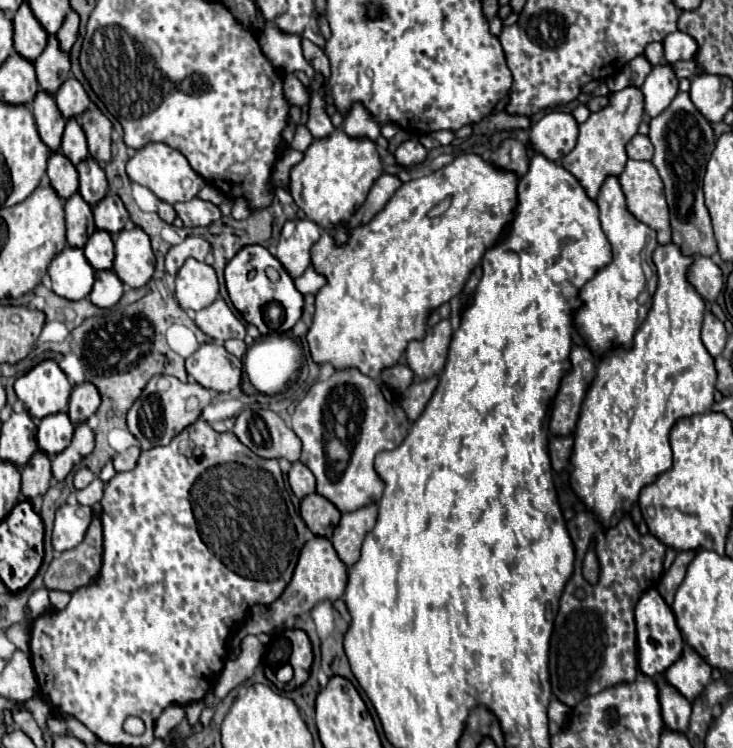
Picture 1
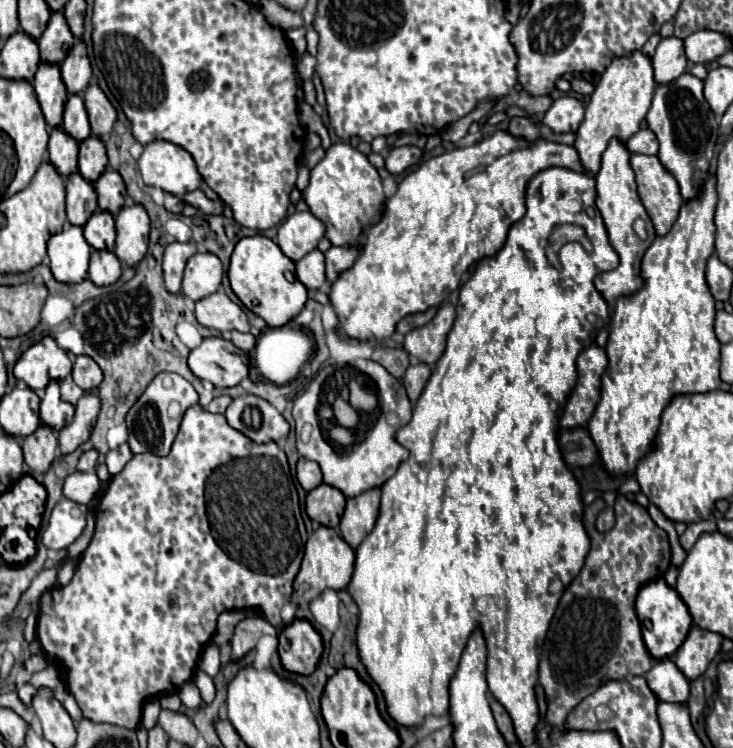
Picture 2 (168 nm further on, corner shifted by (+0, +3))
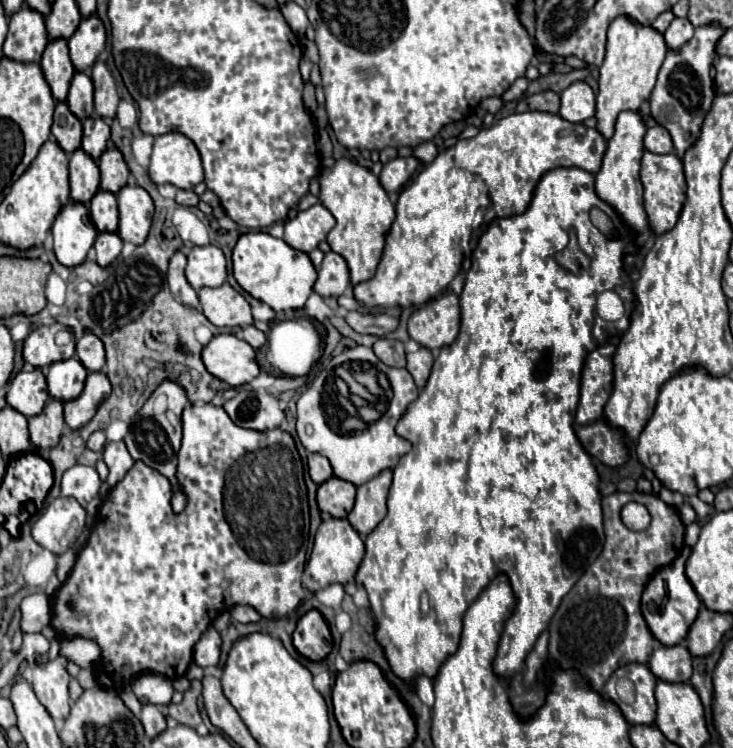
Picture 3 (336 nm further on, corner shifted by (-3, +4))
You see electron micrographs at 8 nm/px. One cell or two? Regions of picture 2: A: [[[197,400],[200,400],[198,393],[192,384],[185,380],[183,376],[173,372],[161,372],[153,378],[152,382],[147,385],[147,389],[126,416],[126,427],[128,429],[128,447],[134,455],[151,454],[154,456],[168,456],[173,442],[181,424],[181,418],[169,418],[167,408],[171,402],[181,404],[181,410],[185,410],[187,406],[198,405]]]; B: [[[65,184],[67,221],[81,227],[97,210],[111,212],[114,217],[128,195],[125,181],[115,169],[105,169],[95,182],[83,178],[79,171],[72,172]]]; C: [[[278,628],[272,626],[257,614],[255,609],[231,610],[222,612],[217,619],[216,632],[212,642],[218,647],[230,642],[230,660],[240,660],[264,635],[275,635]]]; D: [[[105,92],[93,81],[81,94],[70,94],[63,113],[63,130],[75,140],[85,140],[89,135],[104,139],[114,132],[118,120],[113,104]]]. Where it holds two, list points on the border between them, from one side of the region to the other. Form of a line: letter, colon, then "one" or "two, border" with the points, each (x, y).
A: one
B: two, border (94, 182), (96, 196), (98, 209)
C: two, border (257, 614), (245, 616), (234, 627), (230, 641)
D: two, border (81, 94), (89, 123), (88, 130), (91, 134)

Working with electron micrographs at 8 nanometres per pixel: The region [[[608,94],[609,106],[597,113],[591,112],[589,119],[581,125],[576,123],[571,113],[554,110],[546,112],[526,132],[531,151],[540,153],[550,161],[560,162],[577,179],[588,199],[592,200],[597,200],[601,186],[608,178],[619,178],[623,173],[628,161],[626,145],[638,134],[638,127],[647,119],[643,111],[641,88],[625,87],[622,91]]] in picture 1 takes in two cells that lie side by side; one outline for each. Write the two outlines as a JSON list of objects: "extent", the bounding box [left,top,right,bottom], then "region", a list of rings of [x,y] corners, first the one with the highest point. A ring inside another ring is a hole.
[{"extent":[560,87,647,200],"region":[[[625,87],[622,91],[608,94],[609,106],[597,113],[591,112],[589,119],[578,125],[577,144],[560,162],[577,179],[588,199],[592,200],[597,200],[601,186],[608,178],[619,178],[623,173],[628,161],[626,145],[638,134],[638,127],[647,119],[643,111],[641,88]]]},{"extent":[526,110,578,162],"region":[[[554,110],[546,112],[530,126],[526,135],[529,135],[526,140],[531,145],[531,151],[550,161],[561,162],[577,144],[578,123],[571,113]]]}]

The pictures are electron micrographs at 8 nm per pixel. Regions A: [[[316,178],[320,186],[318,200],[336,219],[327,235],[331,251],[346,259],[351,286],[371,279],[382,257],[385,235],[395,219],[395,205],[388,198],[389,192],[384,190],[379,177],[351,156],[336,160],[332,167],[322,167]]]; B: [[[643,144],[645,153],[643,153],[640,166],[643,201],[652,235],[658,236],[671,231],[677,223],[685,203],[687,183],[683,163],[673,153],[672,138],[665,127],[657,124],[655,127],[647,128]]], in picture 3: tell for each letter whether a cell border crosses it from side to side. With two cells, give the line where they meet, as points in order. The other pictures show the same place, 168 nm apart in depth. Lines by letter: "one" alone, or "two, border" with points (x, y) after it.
A: one
B: two, border (645, 150), (656, 153), (672, 152)

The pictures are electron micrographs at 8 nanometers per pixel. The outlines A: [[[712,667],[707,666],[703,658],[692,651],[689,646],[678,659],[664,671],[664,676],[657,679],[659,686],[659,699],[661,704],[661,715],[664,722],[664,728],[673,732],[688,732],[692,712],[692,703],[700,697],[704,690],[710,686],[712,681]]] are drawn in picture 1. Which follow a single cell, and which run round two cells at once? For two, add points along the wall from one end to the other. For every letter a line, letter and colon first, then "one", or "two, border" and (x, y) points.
A: two, border (661, 678), (676, 691), (691, 704)

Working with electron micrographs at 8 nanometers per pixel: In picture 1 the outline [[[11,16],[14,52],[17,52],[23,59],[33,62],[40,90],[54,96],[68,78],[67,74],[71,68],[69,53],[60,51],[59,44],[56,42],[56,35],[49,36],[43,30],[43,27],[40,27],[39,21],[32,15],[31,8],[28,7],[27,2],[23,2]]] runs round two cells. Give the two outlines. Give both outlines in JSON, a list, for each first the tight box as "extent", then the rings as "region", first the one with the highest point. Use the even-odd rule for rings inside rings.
[{"extent":[12,2,49,62],"region":[[[23,2],[12,16],[14,52],[27,61],[35,62],[47,47],[49,34],[40,27],[27,2]]]},{"extent":[33,35,71,96],"region":[[[56,35],[49,36],[45,51],[33,62],[40,90],[51,96],[57,94],[68,78],[67,74],[71,68],[69,60],[69,53],[60,51]]]}]

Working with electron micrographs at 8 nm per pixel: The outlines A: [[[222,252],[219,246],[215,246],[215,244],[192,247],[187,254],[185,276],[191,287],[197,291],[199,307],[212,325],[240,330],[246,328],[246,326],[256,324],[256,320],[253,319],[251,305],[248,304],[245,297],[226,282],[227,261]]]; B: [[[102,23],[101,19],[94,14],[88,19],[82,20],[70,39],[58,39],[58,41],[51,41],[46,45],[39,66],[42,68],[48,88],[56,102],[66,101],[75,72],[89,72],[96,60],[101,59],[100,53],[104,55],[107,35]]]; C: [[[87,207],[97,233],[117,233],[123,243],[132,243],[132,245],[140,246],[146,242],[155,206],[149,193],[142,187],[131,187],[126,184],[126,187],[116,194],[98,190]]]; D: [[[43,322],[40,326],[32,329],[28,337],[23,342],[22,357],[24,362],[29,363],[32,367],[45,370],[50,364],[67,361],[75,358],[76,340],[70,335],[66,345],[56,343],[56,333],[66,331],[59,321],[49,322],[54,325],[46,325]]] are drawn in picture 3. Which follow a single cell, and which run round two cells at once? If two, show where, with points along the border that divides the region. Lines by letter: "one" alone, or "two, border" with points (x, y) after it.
A: two, border (225, 282), (218, 286), (203, 286), (197, 292)
B: two, border (67, 40), (68, 56), (75, 71)
C: two, border (116, 194), (115, 199), (118, 211), (117, 232)
D: one

